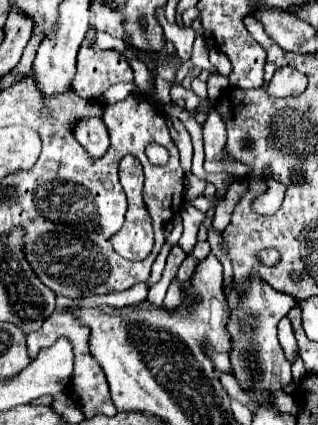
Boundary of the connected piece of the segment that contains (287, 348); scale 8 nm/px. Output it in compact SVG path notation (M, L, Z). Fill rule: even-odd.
M283 317L283 319L279 321L279 343L281 343L285 355L287 355L289 361L291 361L293 355L297 355L297 343L295 343L295 337L293 337L293 329L291 329L289 317Z

